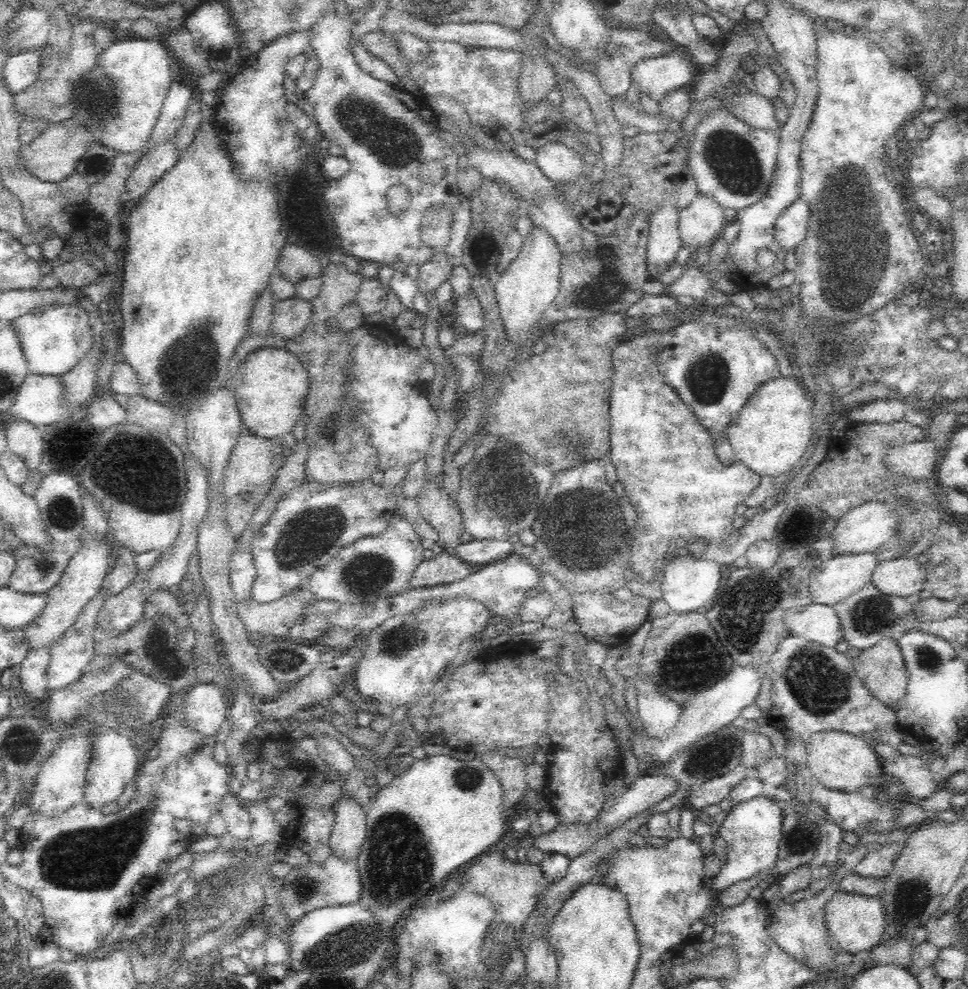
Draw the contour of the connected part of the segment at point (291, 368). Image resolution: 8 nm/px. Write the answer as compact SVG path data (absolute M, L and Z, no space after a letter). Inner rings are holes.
M282 346L254 350L242 360L238 372L232 378L242 424L244 430L248 430L250 434L264 440L284 438L304 416L306 396L310 392L308 372L304 364L298 360L298 356L290 354Z

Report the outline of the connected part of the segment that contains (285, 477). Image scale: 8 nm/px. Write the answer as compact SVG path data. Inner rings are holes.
M298 442L296 452L292 452L288 456L288 462L278 470L278 474L274 476L274 482L270 486L270 492L266 496L266 500L262 500L262 504L254 510L252 520L248 524L248 532L246 536L252 538L254 534L258 534L258 530L270 520L272 512L276 510L276 504L290 492L294 490L302 480L306 480L306 444Z

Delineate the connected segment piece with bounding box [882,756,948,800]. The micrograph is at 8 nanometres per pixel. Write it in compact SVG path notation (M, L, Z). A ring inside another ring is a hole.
M902 756L890 762L882 762L884 764L884 774L890 776L890 780L900 780L900 784L906 788L906 794L926 800L934 794L940 792L940 788L946 788L948 784L942 782L938 784L934 780L936 774L930 772L928 764L922 762L922 758L914 758L914 756Z

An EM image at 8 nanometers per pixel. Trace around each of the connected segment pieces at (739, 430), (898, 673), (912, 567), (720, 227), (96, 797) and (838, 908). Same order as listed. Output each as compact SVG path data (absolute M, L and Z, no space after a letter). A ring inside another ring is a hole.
M776 378L762 384L754 396L744 404L736 422L728 428L728 440L734 448L736 460L746 464L762 478L774 478L788 474L796 464L806 462L806 448L814 434L814 408L808 398L806 386L800 386L794 378Z
M888 636L874 648L862 650L854 668L876 700L894 710L900 706L908 688L908 668L898 640Z
M894 558L876 564L872 586L882 594L908 598L926 588L926 570L918 558Z
M700 194L688 208L680 212L680 240L682 246L692 254L698 248L710 250L710 246L724 234L728 220L724 216L724 208L712 196Z
M98 724L98 734L92 748L92 760L86 774L86 788L84 788L84 804L92 806L94 810L106 808L106 804L114 804L126 790L130 782L136 780L136 774L142 766L138 758L136 744L128 738L128 734L118 734L114 728L104 728Z
M836 892L826 902L824 912L826 912L826 926L830 932L830 938L840 952L844 950L850 954L858 954L862 950L874 950L876 946L880 946L880 940L886 928L886 912L880 900L860 896L860 894Z

